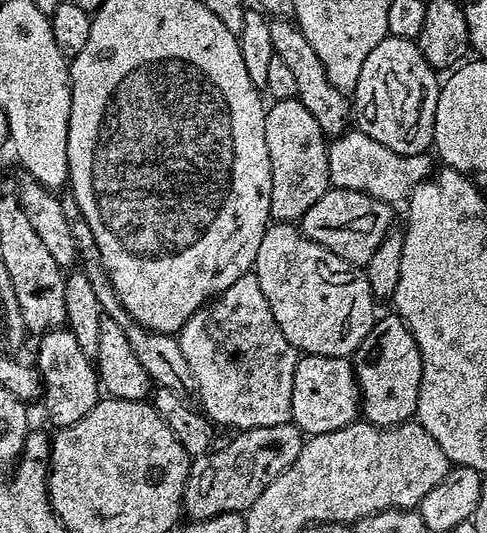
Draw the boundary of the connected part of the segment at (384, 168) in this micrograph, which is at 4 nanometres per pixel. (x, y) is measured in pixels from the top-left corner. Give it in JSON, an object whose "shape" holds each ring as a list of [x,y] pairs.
{"shape":[[[346,130],[329,144],[329,183],[332,187],[366,192],[371,198],[379,198],[394,206],[400,205],[400,200],[401,203],[408,201],[409,195],[424,180],[430,179],[434,171],[435,160],[429,152],[410,156],[395,154],[395,150],[379,146],[375,138],[367,138],[367,134],[360,130]]]}

